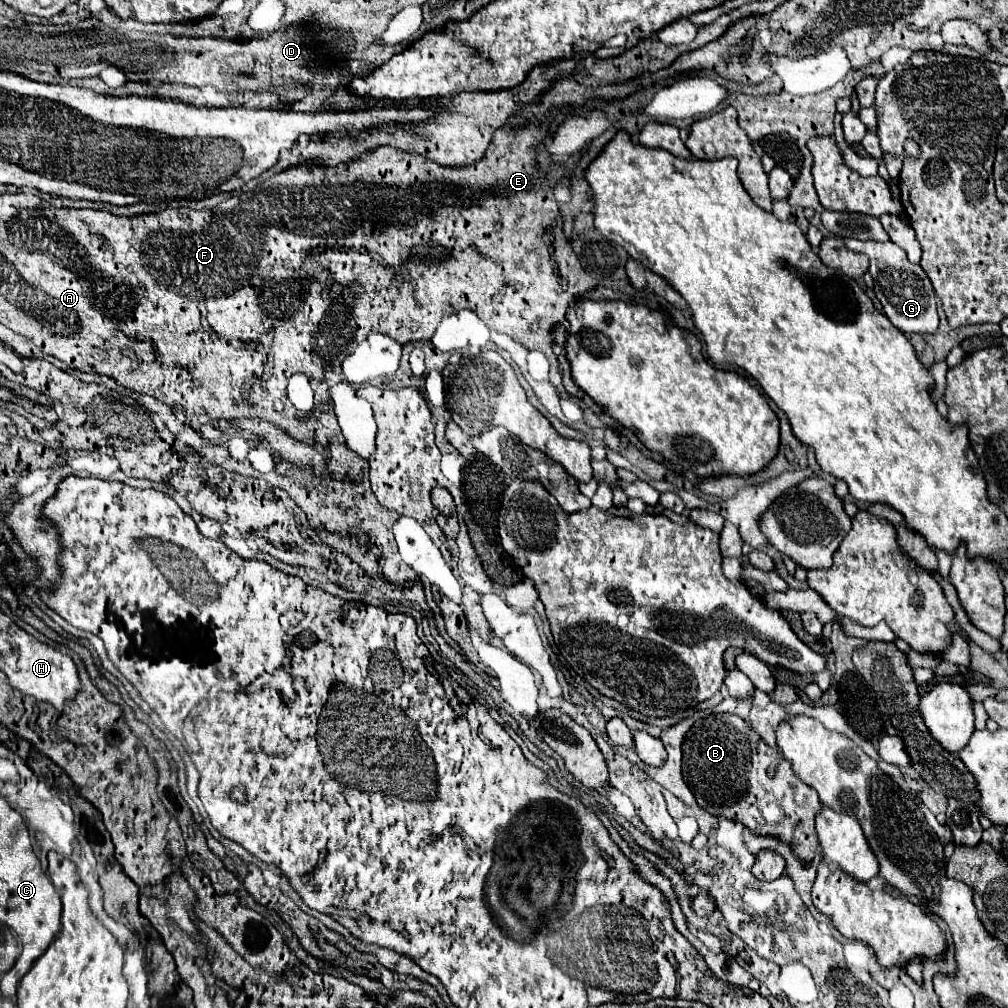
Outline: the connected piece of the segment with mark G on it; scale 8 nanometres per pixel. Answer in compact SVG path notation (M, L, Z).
M847 239L845 245L851 251L865 253L871 261L869 273L875 281L875 295L883 305L885 315L889 321L905 331L905 333L935 333L939 327L939 315L937 315L937 301L935 291L931 287L931 281L927 273L919 267L909 263L905 251L901 251L895 243L879 243L879 241L859 241L859 239Z

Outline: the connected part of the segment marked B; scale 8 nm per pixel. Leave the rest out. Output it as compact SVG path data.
M711 713L711 715L707 715L705 719L699 719L699 721L685 733L685 743L683 743L683 779L685 779L687 787L693 791L697 803L699 803L707 813L719 815L719 817L729 817L729 819L735 819L735 821L741 821L741 823L743 823L749 831L753 831L753 833L777 835L779 839L785 839L785 841L793 847L795 855L801 857L801 859L805 859L805 861L813 859L813 855L819 851L819 841L817 841L817 833L815 833L815 815L821 811L821 801L819 801L817 793L815 793L811 787L807 787L805 783L801 783L801 781L793 775L789 761L785 761L783 755L781 755L777 749L767 747L767 745L757 737L757 733L755 733L741 717L731 715L731 713Z

